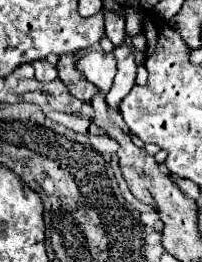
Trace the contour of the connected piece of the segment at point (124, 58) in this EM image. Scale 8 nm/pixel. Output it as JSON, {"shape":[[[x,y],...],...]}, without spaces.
{"shape":[[[127,45],[115,47],[113,55],[117,59],[117,75],[115,75],[115,83],[111,87],[111,91],[105,95],[105,101],[111,109],[119,109],[119,103],[123,101],[123,97],[131,91],[131,87],[135,85],[135,77],[137,77],[137,65],[133,61],[133,53]]]}

